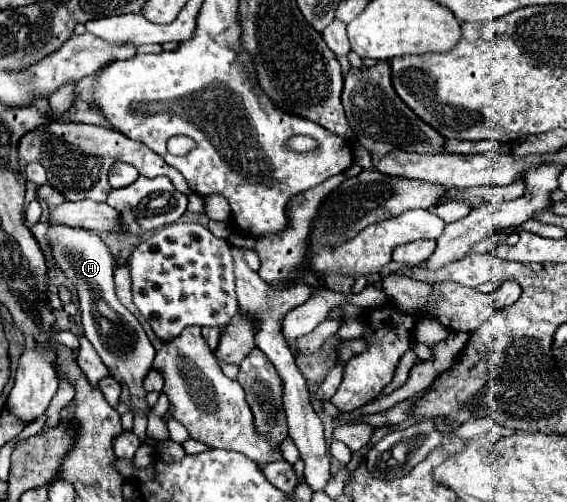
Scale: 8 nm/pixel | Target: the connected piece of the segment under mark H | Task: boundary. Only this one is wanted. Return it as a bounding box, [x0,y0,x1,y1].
[49,225,155,417]

